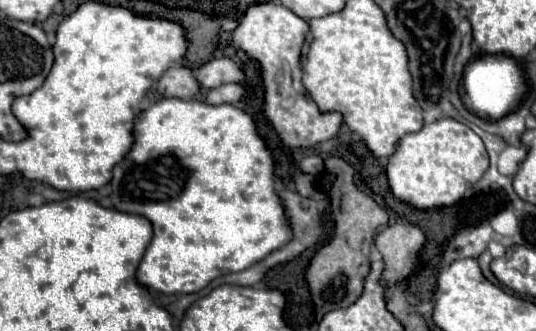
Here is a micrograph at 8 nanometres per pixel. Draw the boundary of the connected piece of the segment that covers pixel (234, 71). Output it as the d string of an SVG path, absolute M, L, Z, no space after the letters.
M227 57L211 59L195 71L195 79L203 89L215 89L225 83L241 83L243 71Z

